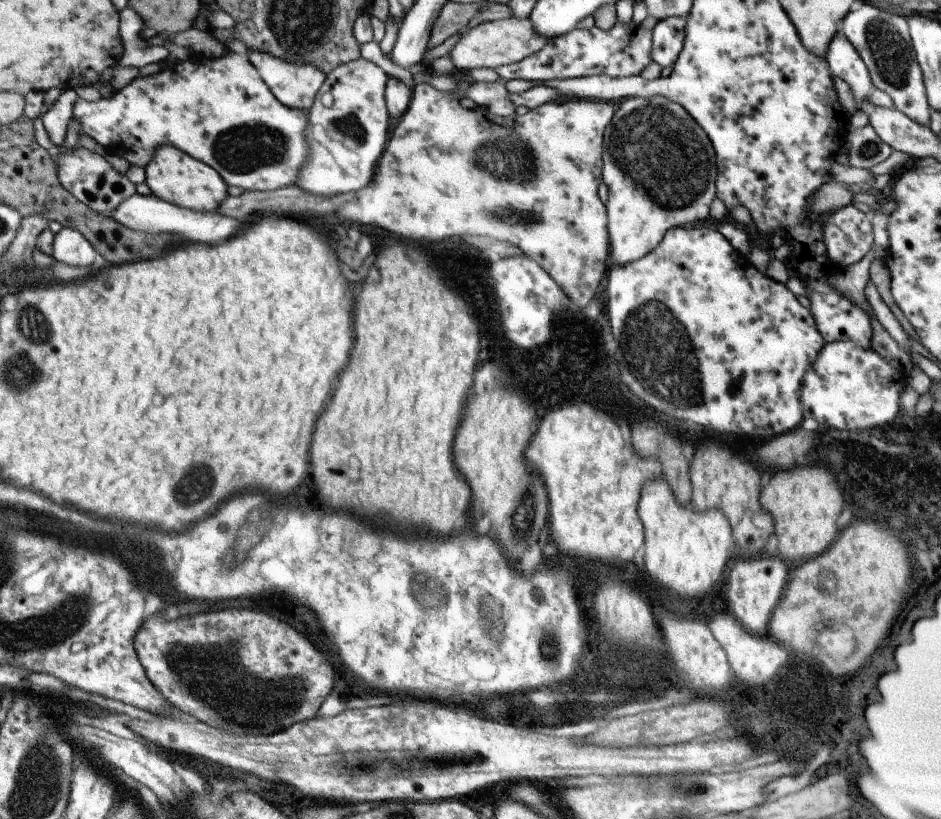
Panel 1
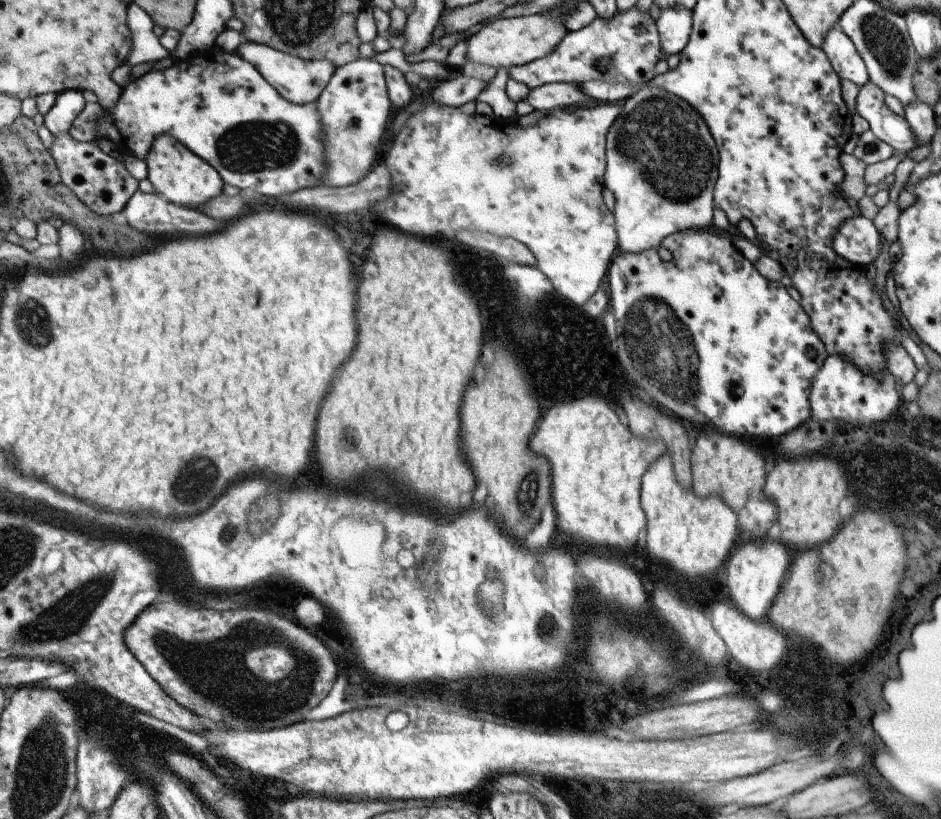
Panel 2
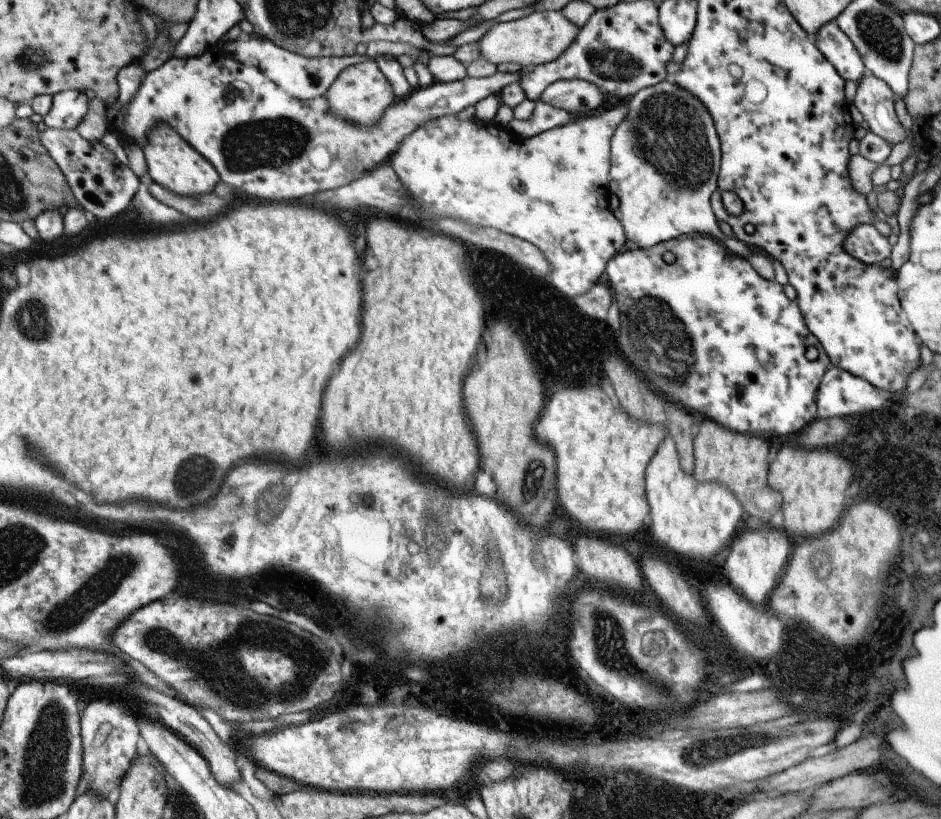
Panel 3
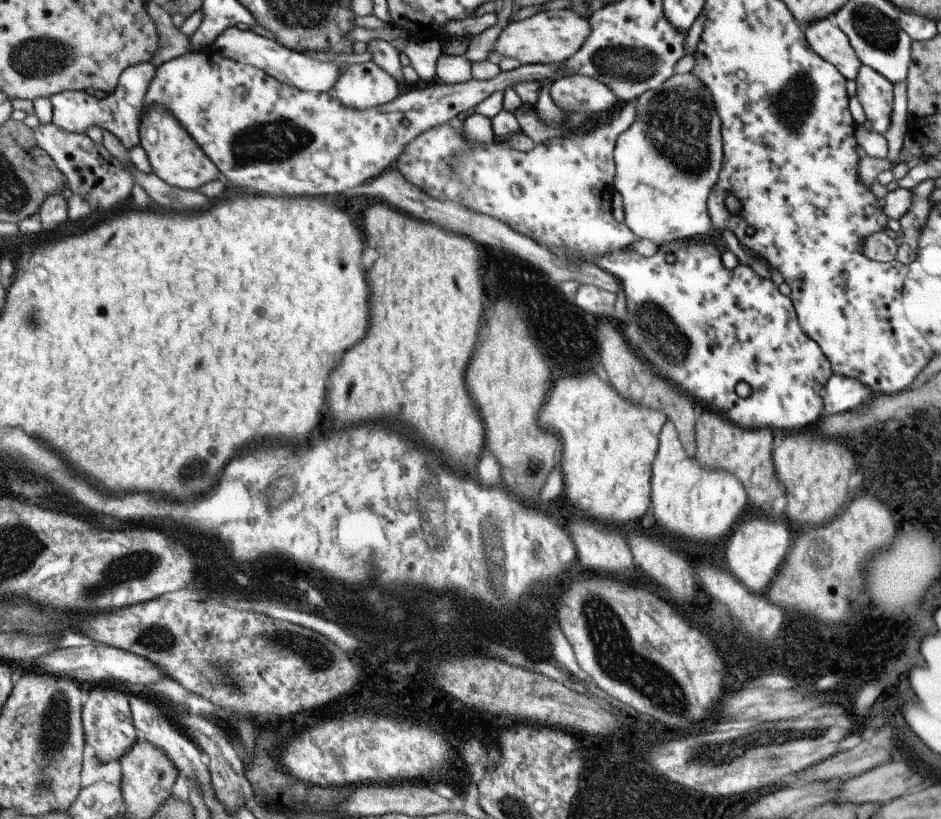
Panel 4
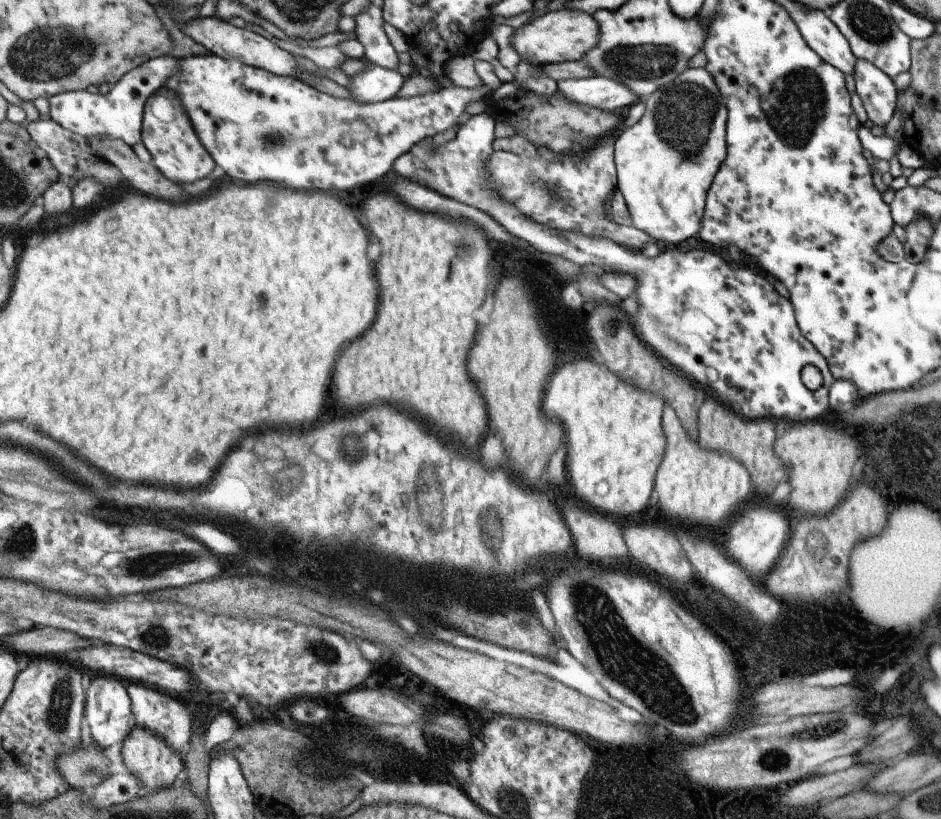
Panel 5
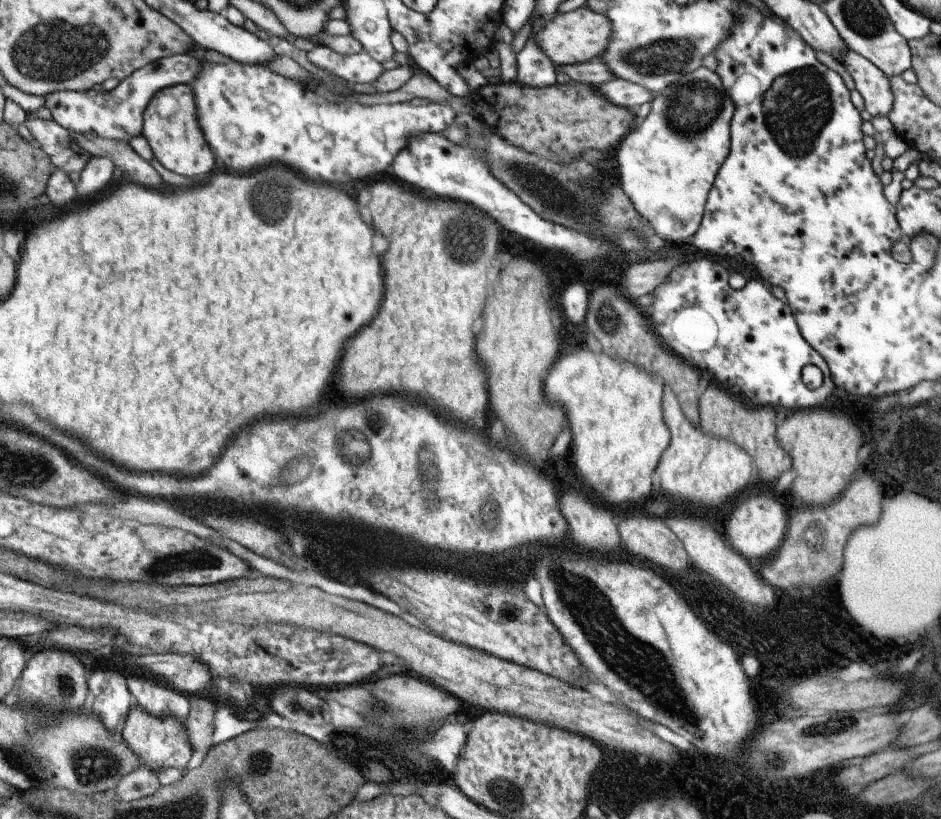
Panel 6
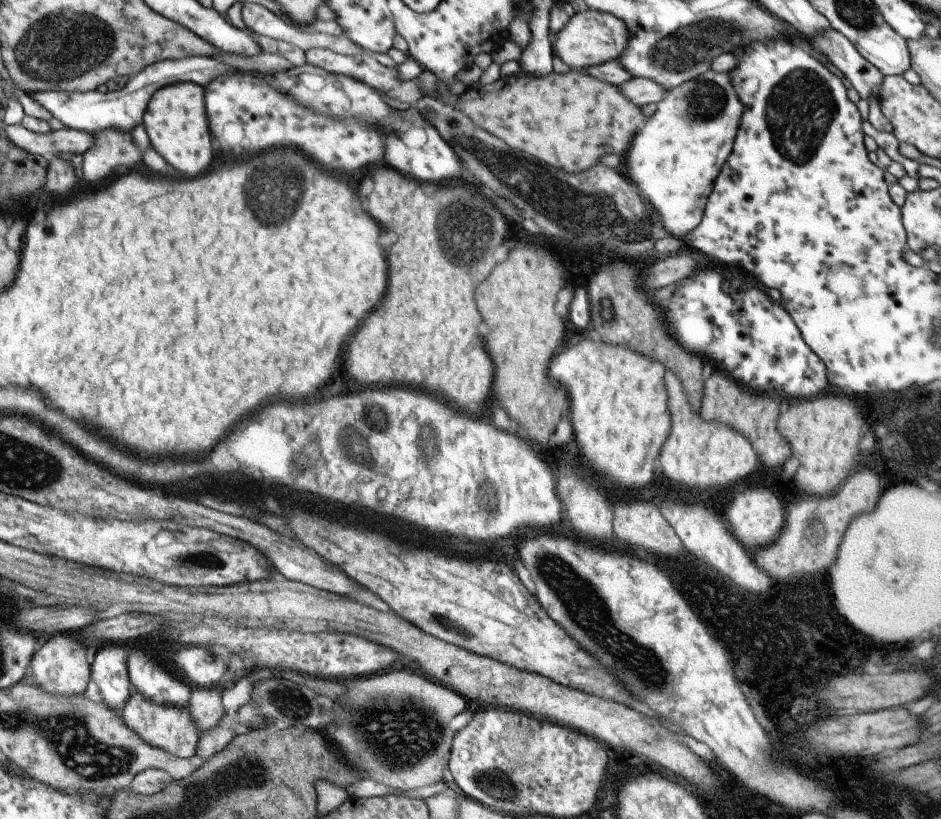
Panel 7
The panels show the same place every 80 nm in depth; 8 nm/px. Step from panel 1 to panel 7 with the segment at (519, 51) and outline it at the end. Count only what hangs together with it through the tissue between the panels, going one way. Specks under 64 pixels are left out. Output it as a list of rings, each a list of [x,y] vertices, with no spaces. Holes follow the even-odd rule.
[[[579,8],[557,33],[552,52],[570,69],[588,69],[599,66],[622,56],[628,43],[628,30],[626,24],[607,11],[596,11],[591,8]]]

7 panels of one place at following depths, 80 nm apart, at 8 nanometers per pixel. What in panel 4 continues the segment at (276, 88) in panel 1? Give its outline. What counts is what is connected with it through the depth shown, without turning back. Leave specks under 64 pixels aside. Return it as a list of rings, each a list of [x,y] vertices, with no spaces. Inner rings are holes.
[[[236,27],[226,28],[218,39],[214,42],[212,49],[219,51],[228,59],[248,64],[263,69],[271,76],[278,78],[283,83],[310,93],[327,93],[331,86],[338,80],[338,68],[335,63],[316,61],[305,55],[295,52],[295,50],[279,44],[267,33],[263,36],[253,32],[251,29],[239,30]]]

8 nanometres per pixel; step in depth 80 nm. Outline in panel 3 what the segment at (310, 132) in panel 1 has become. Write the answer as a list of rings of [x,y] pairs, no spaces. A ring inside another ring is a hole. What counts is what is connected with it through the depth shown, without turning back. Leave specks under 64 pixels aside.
[[[367,58],[345,68],[324,95],[330,104],[330,109],[336,115],[361,126],[373,124],[387,106],[396,99],[390,84],[380,72],[373,58]]]

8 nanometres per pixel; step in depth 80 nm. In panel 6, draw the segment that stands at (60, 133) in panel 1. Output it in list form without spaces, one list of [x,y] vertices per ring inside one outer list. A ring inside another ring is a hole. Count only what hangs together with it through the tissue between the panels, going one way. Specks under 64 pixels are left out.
[[[175,55],[165,57],[160,61],[149,63],[146,67],[135,71],[131,76],[123,78],[117,86],[110,91],[88,90],[88,91],[57,91],[54,94],[45,96],[46,108],[52,114],[53,120],[64,126],[71,133],[81,133],[97,135],[106,139],[124,141],[127,143],[133,136],[139,136],[144,129],[144,112],[149,106],[151,99],[164,88],[180,84],[190,84],[198,79],[198,74],[202,71],[204,62],[191,55]]]

